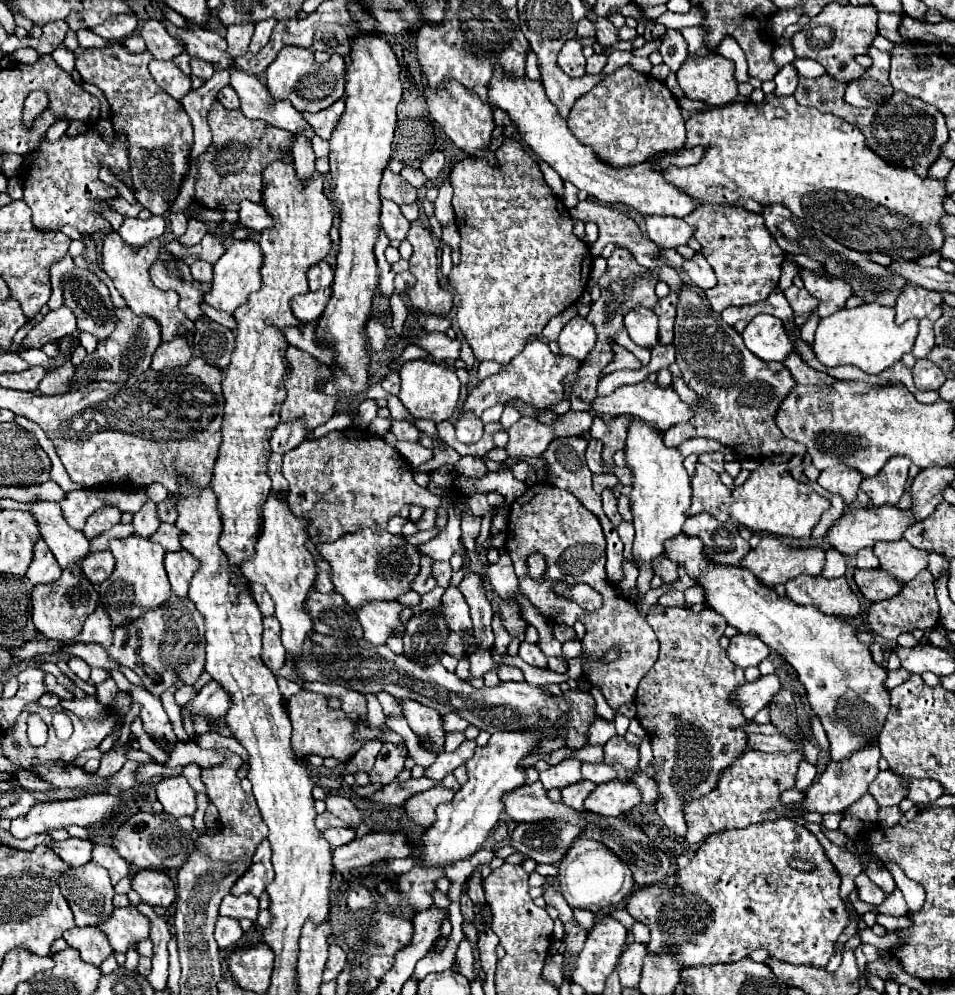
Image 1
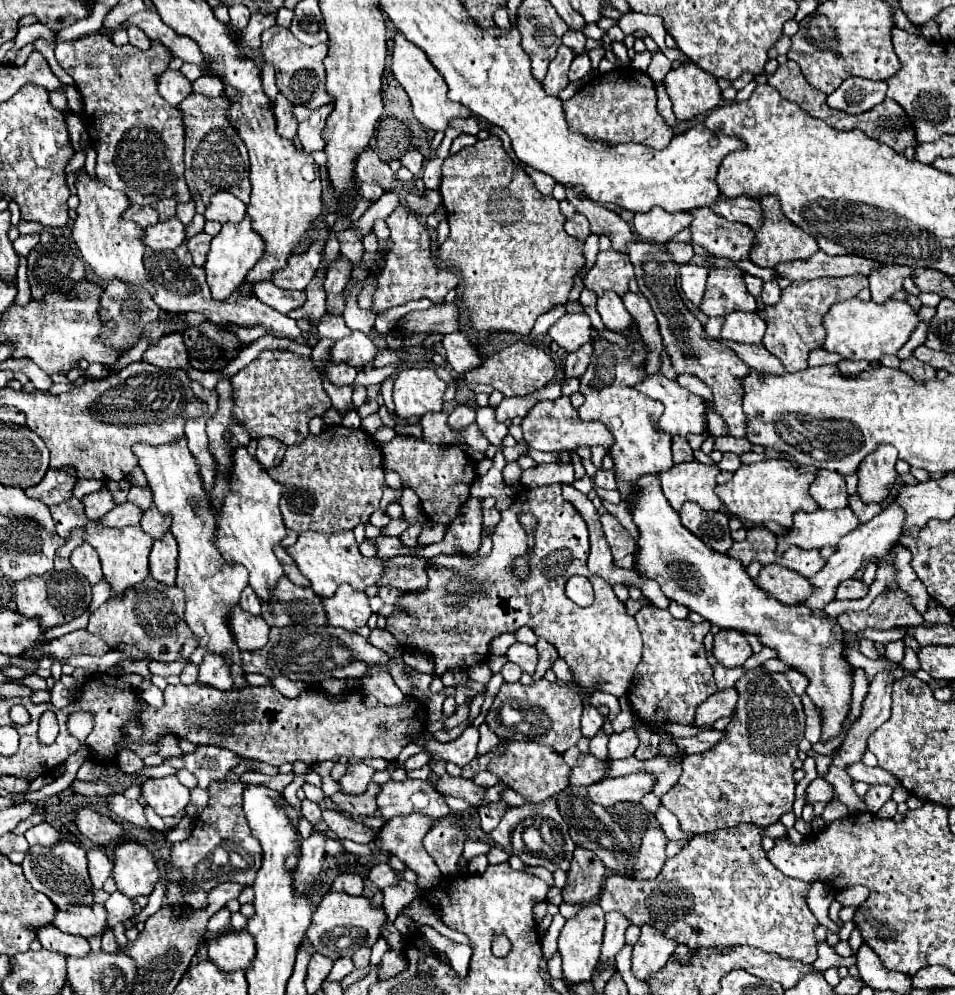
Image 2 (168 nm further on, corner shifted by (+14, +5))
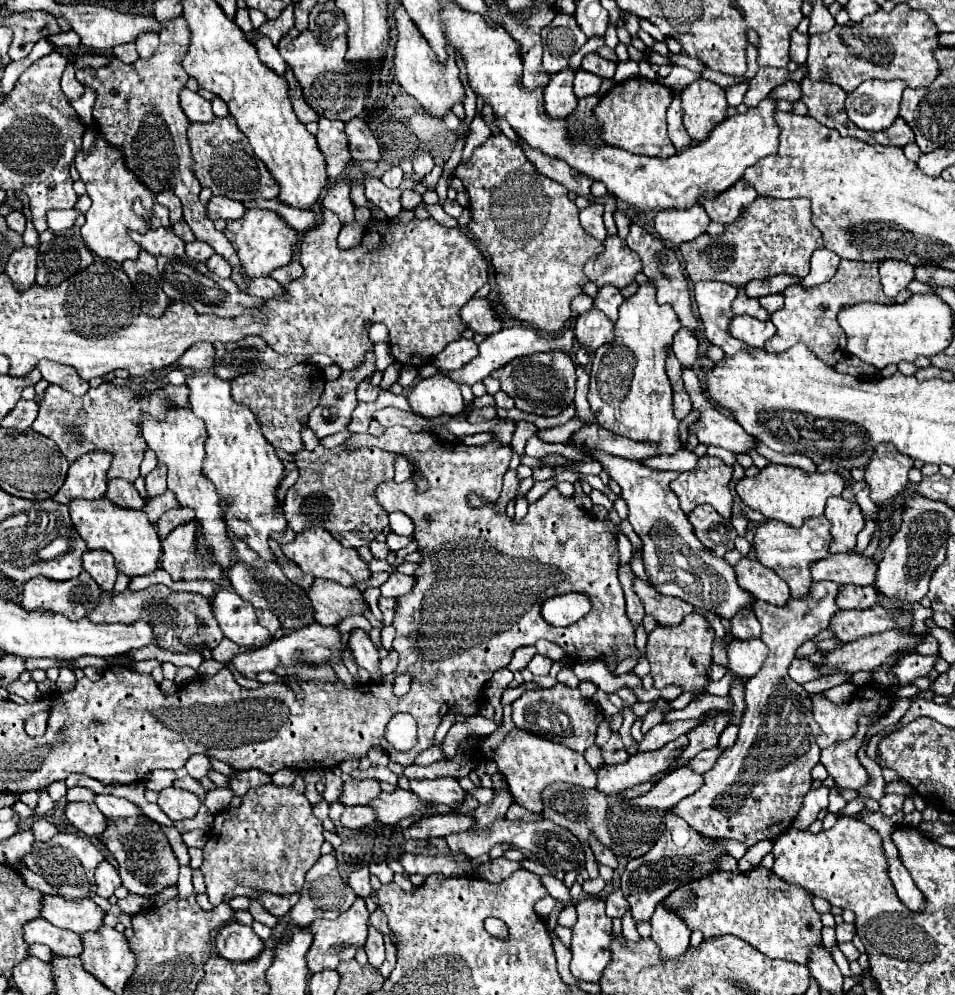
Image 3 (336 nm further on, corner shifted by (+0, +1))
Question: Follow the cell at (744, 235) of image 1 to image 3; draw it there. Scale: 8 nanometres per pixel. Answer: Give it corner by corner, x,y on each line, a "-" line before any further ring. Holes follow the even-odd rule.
738,286
738,296
734,298
734,304
732,304
732,312
734,314
748,314
748,316
754,316
758,320
770,320
770,314
760,306
758,298
752,298
744,292
744,286

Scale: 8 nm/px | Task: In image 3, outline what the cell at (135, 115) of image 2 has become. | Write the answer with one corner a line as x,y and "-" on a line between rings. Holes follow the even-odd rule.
182,16
168,20
162,24
164,30
160,30
160,46
156,50
156,54
148,60
136,60
134,64
124,64
120,58
116,58
114,54
108,56
108,64
100,66
100,68
78,68
76,70
76,78
90,86
96,92
96,102
94,102
94,124
96,128
102,132
104,140
112,146
112,148
120,148
124,154
124,164
128,166
128,170
132,174
136,174
136,178
154,194
158,196
160,190
166,190
168,186
172,186
172,190
176,192
176,196
182,200
184,206
184,220
188,222
188,226
192,228
192,232
196,234
198,240
210,244
214,248
214,252
222,254
230,264
232,264
232,280
238,284
238,288
250,296
258,296
262,300
272,300
272,298
284,298
284,288
274,280
274,278
254,278
250,282
246,282
240,272
238,272
238,262
236,262
236,252
232,250
232,244
228,242
228,238
222,232
216,232
214,222
208,218
206,206
200,204
198,194
202,190
196,174
192,172
192,150
190,150
190,140
188,140
188,118
182,114
180,102
178,102
178,94
180,90
186,86
188,82
188,74
182,68
182,60
184,54
188,50
188,26
184,22

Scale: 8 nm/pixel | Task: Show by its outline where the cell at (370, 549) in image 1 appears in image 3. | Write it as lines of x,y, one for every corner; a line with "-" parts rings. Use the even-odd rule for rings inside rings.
310,526
308,530
300,532
292,544
282,544
280,548
292,562
296,562
306,574
312,574
314,578
332,580
342,586
356,586
358,582
364,582
372,576
368,562
358,554
356,548
344,548
328,530
320,526

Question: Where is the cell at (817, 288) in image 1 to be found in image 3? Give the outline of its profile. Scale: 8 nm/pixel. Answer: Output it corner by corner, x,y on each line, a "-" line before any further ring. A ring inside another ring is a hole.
841,259
834,278
824,284
802,288
790,286
782,292
786,304
782,310
770,314
770,320
778,328
776,334
766,342
764,350
772,354
782,354
794,344
802,342
812,350
824,364
834,366
846,354
846,338
840,328
836,316
844,306
856,302
878,302
878,304
894,304
894,298
884,298
877,262
858,262
858,260

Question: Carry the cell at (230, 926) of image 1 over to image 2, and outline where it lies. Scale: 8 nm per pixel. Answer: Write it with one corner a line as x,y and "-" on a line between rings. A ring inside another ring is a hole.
222,908
220,912
216,912
216,914
210,918
210,922
208,922
208,932
210,932
210,934
220,934
220,932
228,930
228,926
230,926
230,912
228,912
226,908

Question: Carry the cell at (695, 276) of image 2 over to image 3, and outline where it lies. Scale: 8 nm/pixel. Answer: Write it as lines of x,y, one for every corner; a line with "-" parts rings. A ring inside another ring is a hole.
696,282
694,284
694,298
698,304
698,314
702,320
704,336
720,346
726,356
734,356
740,350
748,350
750,346
742,340
736,340
730,334
730,320
732,314
732,298
736,298
736,286
726,282

